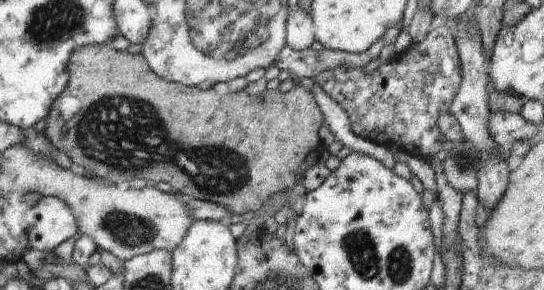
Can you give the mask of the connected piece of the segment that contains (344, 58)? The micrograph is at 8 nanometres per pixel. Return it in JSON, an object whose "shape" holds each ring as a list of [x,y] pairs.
{"shape":[[[288,45],[277,54],[274,66],[279,71],[288,70],[295,74],[297,78],[315,79],[317,74],[339,68],[339,66],[349,66],[349,68],[364,68],[371,60],[367,60],[363,54],[346,54],[344,51],[333,51],[327,48],[316,52],[311,48],[295,51]]]}

